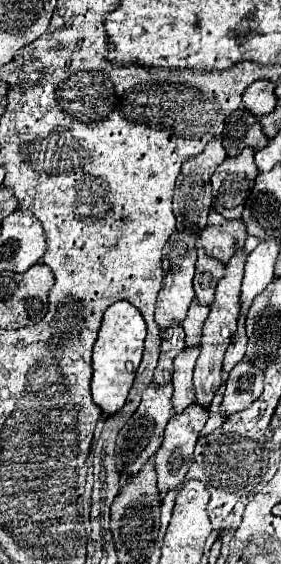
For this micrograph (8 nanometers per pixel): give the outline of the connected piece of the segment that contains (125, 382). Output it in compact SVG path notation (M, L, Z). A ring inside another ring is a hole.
M117 301L105 311L103 323L99 329L99 337L97 337L95 347L93 347L93 359L91 359L91 365L93 365L91 395L103 413L113 415L125 405L127 393L133 385L137 367L141 363L145 335L147 335L145 321L143 321L139 309L133 307L131 303ZM129 361L131 361L131 373L129 373Z

